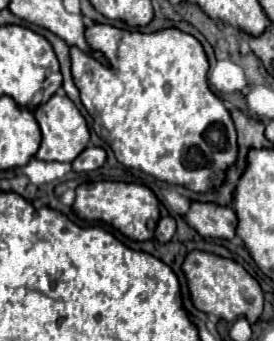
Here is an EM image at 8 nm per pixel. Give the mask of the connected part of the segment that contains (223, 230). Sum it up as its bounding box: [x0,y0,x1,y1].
[185,200,237,240]

